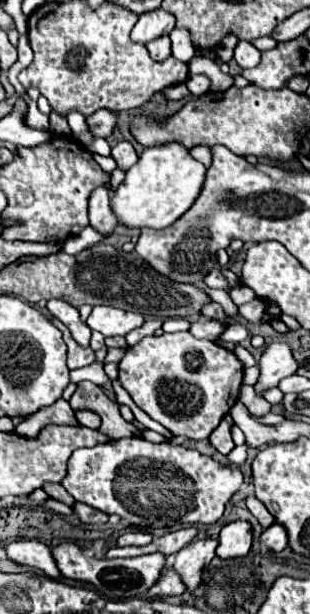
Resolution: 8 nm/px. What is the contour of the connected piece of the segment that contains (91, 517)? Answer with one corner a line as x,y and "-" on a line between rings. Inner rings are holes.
75,503
75,513
83,523
107,523
107,515
101,513
99,509
93,509
85,503

